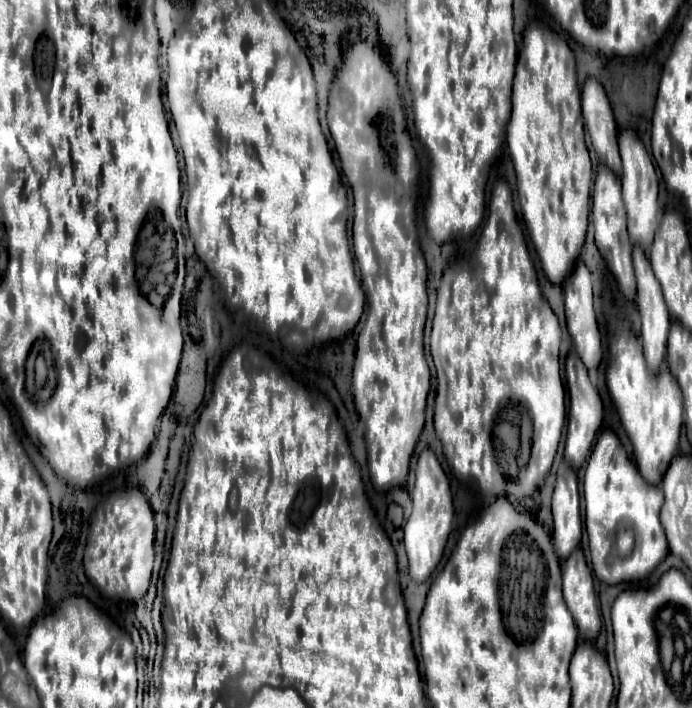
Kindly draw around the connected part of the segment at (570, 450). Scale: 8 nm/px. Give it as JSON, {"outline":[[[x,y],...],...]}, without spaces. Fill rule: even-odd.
{"outline":[[[572,350],[566,356],[564,362],[564,372],[566,372],[566,384],[568,384],[568,394],[570,394],[570,410],[568,410],[568,436],[566,436],[566,450],[564,450],[564,458],[566,462],[570,462],[570,466],[576,466],[576,470],[582,466],[588,450],[592,448],[594,436],[602,424],[602,400],[598,390],[594,388],[594,384],[588,378],[588,370],[582,364],[582,360],[578,358],[578,354]]]}

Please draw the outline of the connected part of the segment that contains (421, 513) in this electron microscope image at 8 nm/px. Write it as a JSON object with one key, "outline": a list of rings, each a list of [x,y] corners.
{"outline":[[[424,448],[420,452],[418,466],[416,466],[416,484],[412,490],[412,514],[404,526],[404,545],[410,562],[410,576],[414,580],[418,582],[426,580],[432,574],[432,570],[438,566],[444,554],[444,544],[452,528],[452,516],[454,516],[454,508],[452,508],[448,478],[436,454],[430,448]]]}

